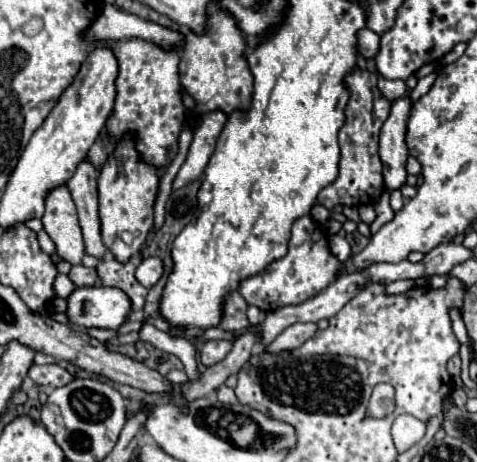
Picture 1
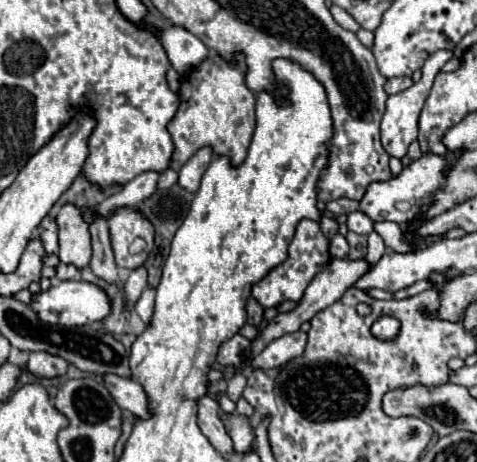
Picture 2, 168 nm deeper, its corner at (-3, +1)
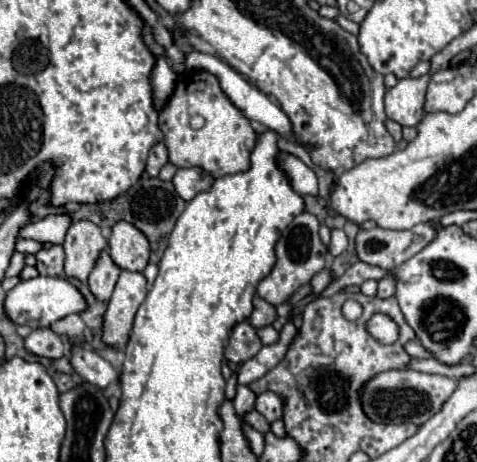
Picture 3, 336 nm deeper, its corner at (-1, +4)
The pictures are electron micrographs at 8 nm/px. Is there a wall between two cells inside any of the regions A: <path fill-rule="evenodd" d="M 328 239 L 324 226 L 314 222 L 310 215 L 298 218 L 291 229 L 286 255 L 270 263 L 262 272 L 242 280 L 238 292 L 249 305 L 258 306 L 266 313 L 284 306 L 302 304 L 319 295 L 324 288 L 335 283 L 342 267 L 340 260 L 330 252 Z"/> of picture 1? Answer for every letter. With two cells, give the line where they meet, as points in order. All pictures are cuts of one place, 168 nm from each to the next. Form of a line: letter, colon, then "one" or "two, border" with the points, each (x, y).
A: one

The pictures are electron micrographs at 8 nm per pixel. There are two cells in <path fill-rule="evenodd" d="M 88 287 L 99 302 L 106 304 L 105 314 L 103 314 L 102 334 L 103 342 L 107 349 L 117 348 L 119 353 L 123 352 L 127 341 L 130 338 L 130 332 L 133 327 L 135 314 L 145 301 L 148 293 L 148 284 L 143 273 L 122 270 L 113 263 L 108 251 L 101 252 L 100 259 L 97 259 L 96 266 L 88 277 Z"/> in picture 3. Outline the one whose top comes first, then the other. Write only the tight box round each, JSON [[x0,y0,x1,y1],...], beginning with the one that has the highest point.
[[88,251,121,305],[101,270,148,353]]

